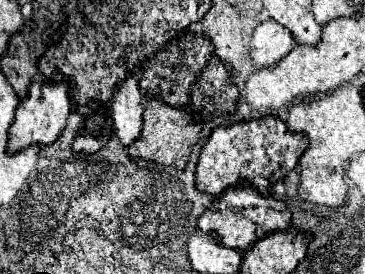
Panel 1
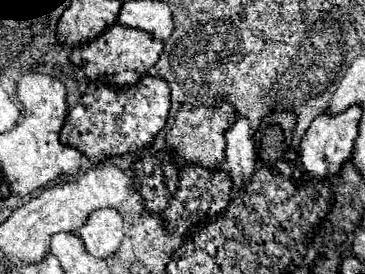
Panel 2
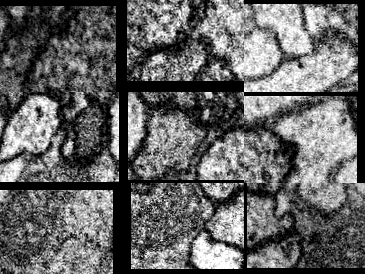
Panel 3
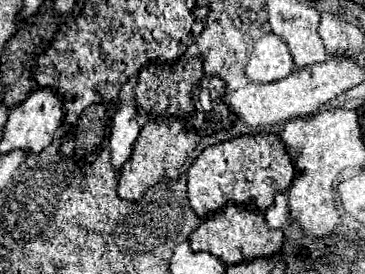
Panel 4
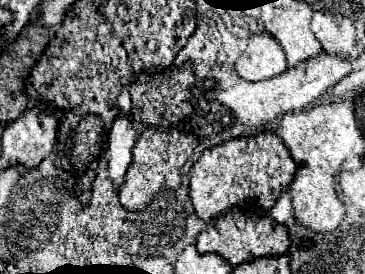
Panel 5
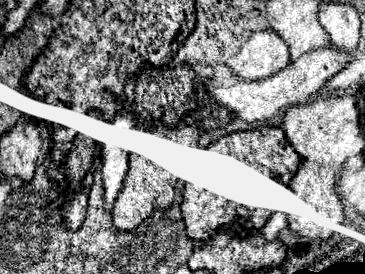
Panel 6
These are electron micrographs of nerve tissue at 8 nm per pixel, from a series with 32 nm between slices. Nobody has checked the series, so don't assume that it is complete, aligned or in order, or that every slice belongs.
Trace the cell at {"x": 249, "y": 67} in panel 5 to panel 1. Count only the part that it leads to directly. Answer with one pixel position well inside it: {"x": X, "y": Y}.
{"x": 271, "y": 42}

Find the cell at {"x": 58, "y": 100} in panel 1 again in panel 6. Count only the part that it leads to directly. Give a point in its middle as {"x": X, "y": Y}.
{"x": 25, "y": 145}

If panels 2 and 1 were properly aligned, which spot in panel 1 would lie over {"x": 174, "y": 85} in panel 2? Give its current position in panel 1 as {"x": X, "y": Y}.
{"x": 188, "y": 189}

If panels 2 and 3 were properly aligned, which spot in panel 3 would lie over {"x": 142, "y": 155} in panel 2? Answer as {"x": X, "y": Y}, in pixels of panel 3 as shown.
{"x": 230, "y": 119}

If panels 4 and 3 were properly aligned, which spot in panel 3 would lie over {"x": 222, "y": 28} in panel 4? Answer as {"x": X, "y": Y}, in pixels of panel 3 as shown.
{"x": 219, "y": 16}

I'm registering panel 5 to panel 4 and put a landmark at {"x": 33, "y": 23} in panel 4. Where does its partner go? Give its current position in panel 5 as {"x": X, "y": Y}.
{"x": 26, "y": 34}

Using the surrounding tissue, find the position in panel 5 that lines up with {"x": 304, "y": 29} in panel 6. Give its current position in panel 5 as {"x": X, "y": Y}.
{"x": 299, "y": 41}

